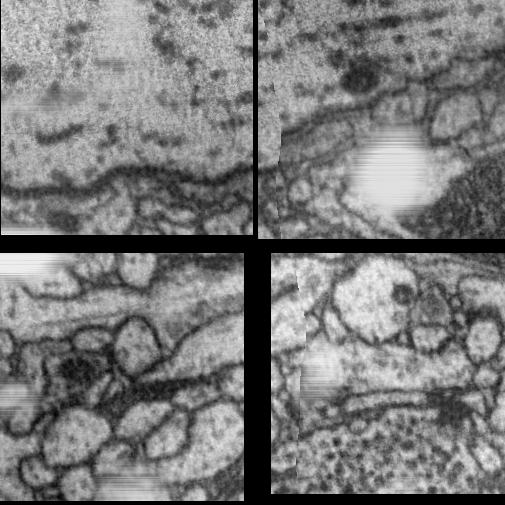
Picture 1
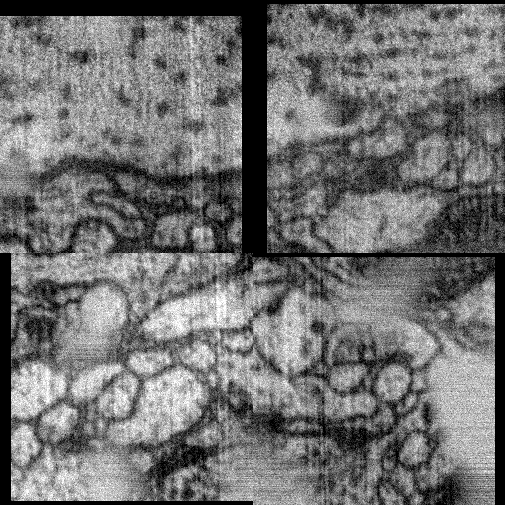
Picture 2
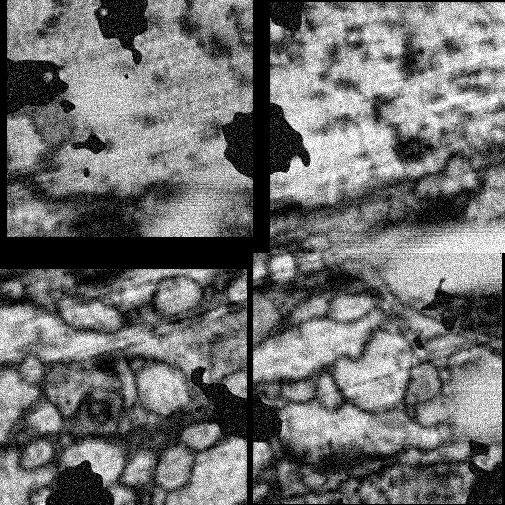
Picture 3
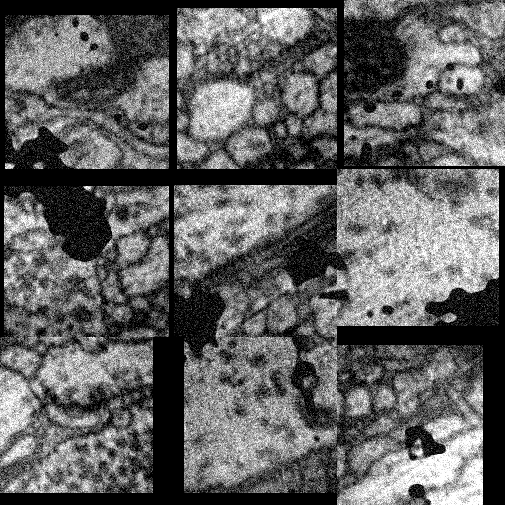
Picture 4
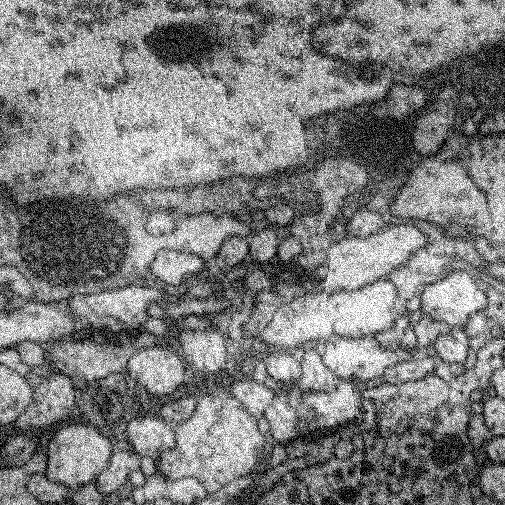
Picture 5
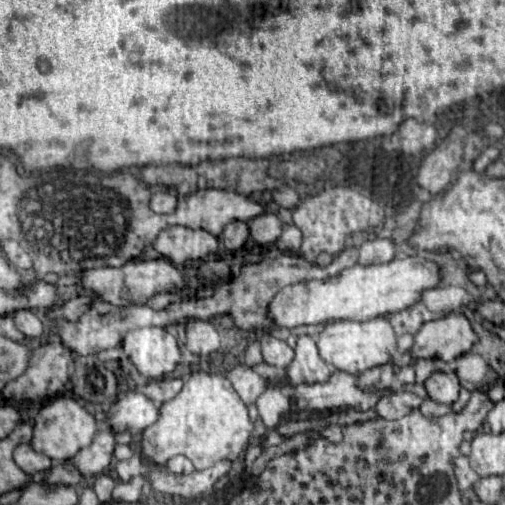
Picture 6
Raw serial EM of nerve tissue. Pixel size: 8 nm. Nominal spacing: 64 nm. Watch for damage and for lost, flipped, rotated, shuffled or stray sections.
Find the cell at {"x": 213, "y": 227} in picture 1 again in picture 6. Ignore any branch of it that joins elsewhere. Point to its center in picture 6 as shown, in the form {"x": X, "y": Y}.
{"x": 236, "y": 234}

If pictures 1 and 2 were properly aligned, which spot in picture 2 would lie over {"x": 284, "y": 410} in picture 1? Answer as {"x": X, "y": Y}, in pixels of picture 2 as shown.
{"x": 215, "y": 390}

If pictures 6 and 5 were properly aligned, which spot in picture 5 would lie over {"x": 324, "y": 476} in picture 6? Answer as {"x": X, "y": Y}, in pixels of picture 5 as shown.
{"x": 338, "y": 488}

